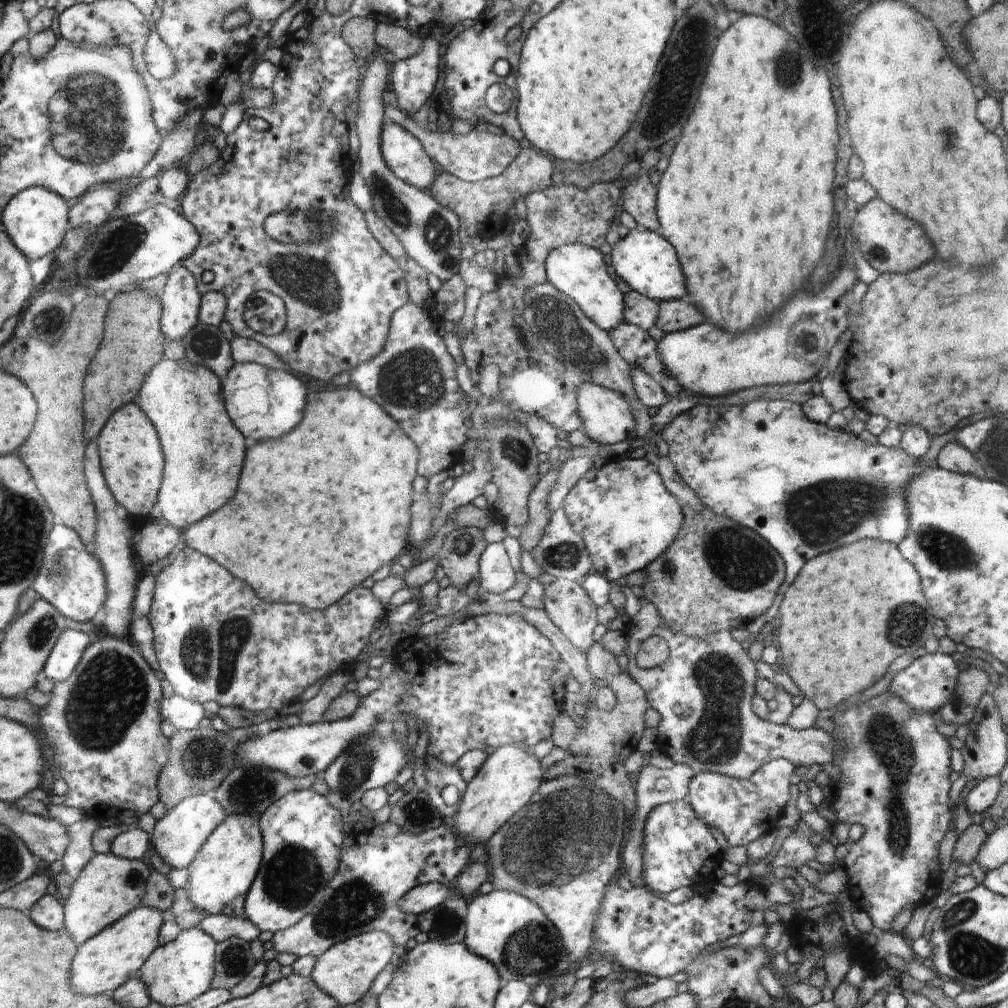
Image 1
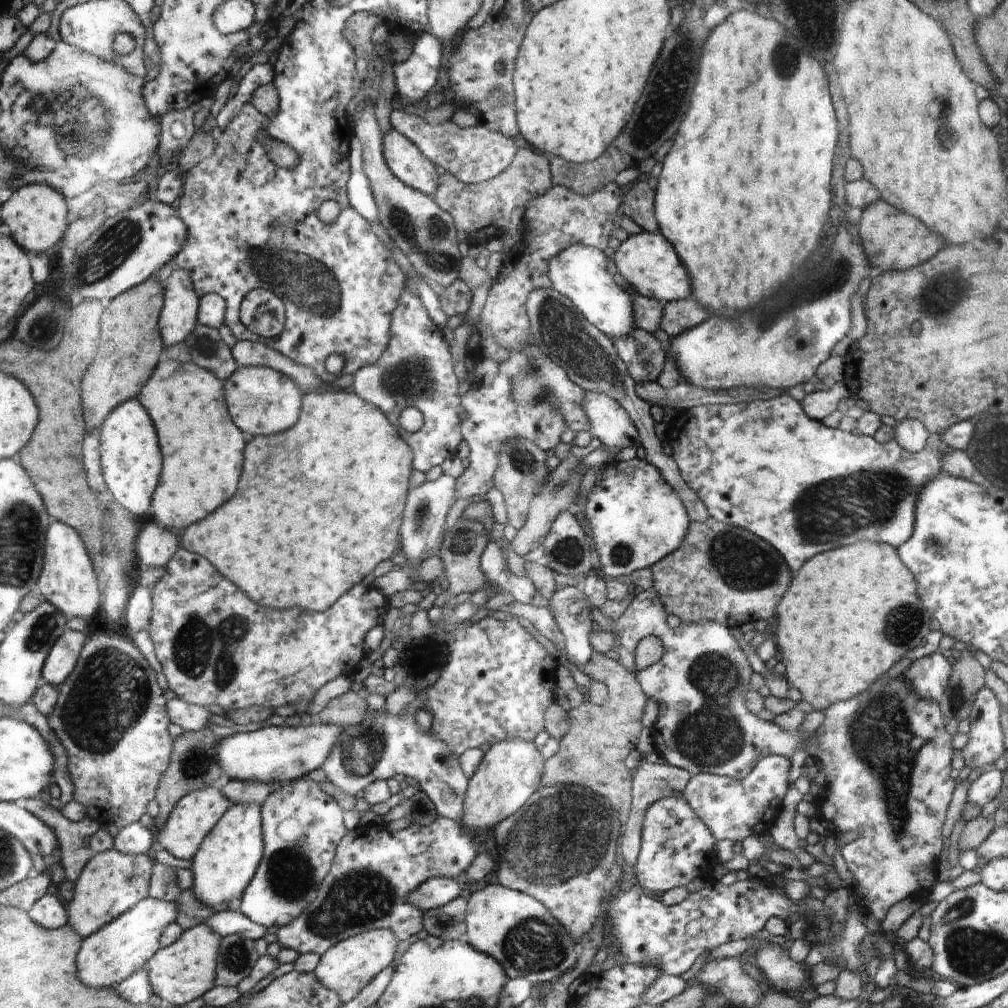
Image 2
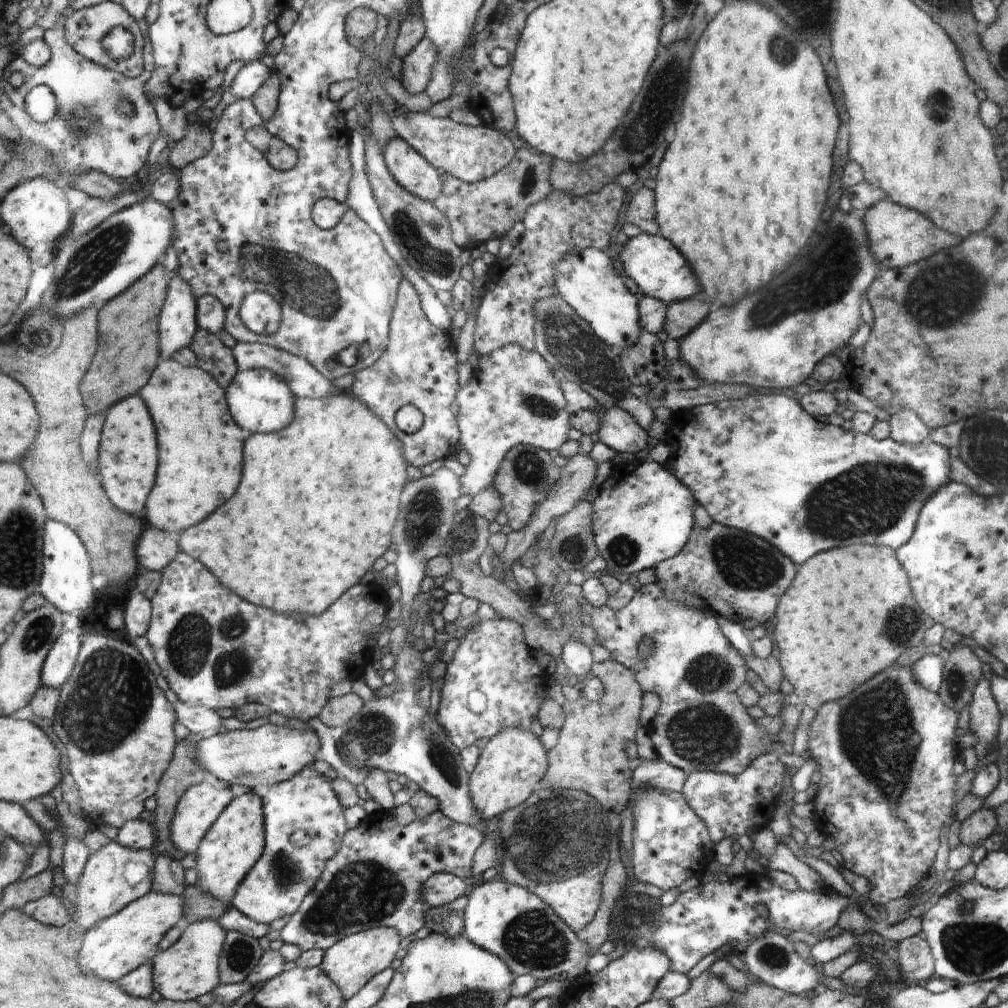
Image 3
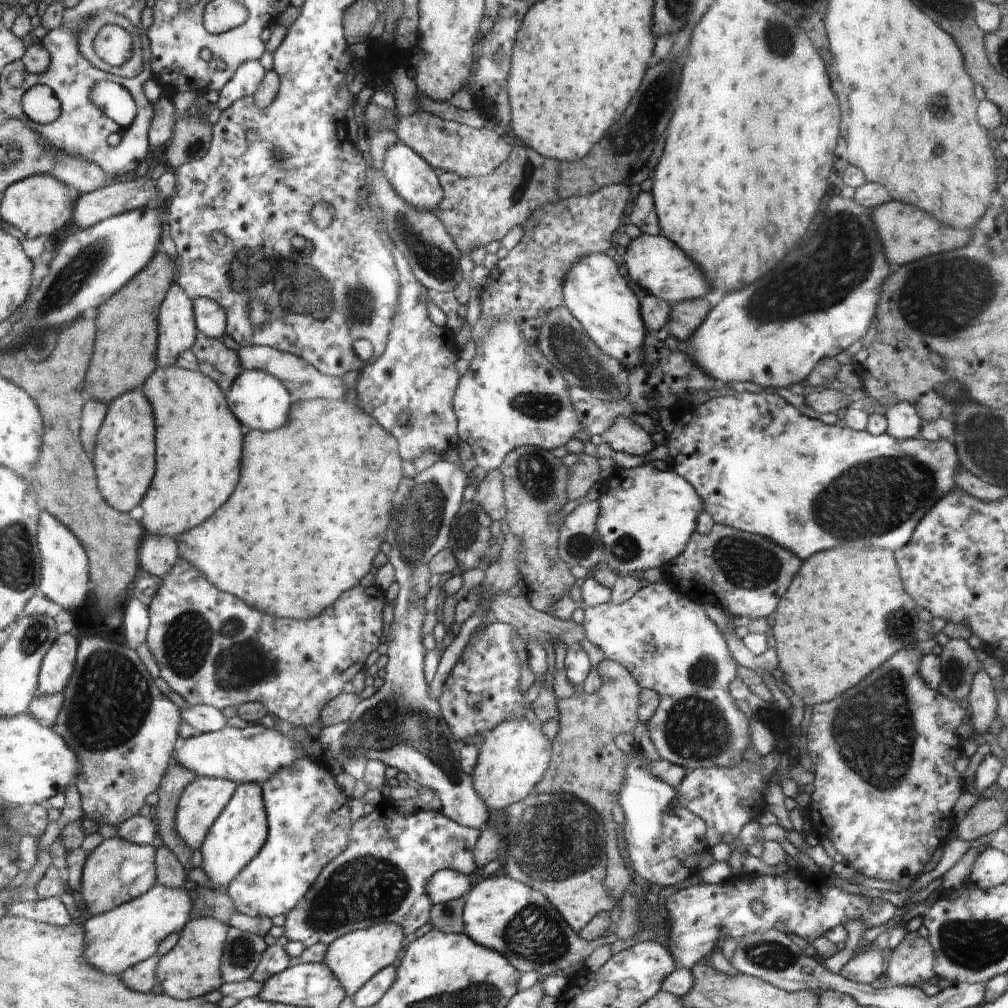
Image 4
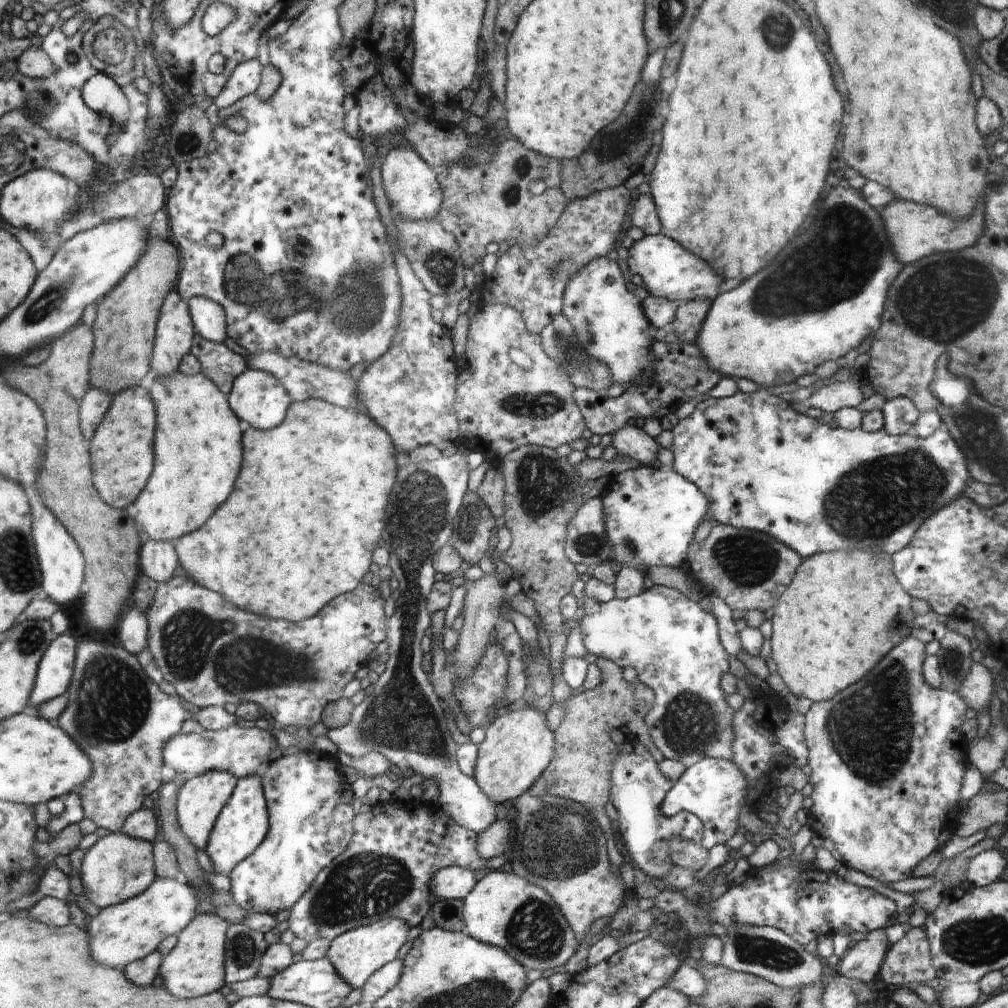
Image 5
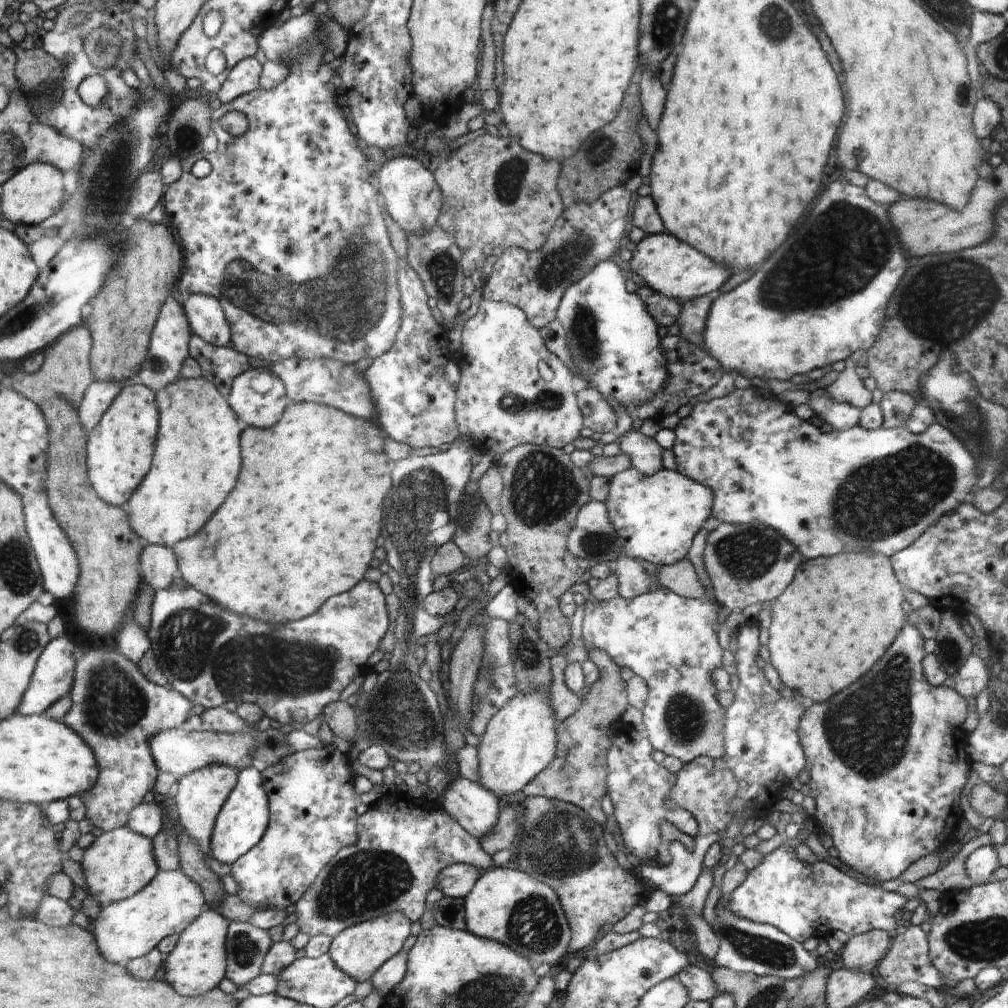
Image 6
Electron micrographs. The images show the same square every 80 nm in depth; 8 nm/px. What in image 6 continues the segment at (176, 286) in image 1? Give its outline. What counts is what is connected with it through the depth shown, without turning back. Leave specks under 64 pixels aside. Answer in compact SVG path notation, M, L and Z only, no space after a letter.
M170 296L170 300L166 300L166 308L162 308L162 320L158 320L158 332L154 332L154 338L149 341L146 359L142 362L141 368L138 368L138 383L156 394L166 384L178 380L181 377L182 366L188 358L188 340L191 340L189 320L186 320L184 310L176 302L176 298Z

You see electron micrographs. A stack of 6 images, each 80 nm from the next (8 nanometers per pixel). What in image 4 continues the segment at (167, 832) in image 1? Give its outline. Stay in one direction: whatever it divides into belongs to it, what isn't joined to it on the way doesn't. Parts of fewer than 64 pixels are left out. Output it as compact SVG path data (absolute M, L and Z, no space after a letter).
M198 777L185 788L177 804L176 831L181 839L192 851L200 849L210 827L216 822L218 816L228 801L232 798L237 784L228 779L218 777Z

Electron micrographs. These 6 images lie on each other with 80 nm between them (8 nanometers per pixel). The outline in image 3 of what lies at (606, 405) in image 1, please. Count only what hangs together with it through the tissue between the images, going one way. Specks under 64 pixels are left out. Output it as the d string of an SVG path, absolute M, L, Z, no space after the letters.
M601 406L601 430L598 438L601 443L616 451L616 453L632 453L637 455L645 448L651 447L651 440L647 431L624 409L612 406Z

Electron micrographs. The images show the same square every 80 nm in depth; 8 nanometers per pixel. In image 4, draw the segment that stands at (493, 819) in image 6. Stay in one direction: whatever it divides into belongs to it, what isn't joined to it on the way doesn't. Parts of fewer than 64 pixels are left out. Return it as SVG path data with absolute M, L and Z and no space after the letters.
M437 462L426 471L419 472L416 478L402 480L402 488L398 488L398 508L394 508L394 524L390 524L390 554L388 560L394 567L396 582L400 586L397 598L392 603L394 617L390 627L390 636L385 644L389 645L389 656L384 685L376 694L361 700L344 722L322 726L317 740L320 741L323 757L338 760L342 770L354 776L356 780L363 778L365 768L370 760L377 760L386 766L393 766L399 771L406 772L417 787L426 787L438 795L440 808L450 820L467 827L484 827L490 816L489 808L484 804L480 795L474 790L473 778L461 768L459 755L462 744L454 737L448 724L441 715L438 701L430 697L429 685L424 678L424 652L422 623L427 615L424 597L430 590L428 580L432 575L429 569L431 558L438 552L449 548L451 524L462 501L462 494L469 484L470 477L460 470L461 463Z

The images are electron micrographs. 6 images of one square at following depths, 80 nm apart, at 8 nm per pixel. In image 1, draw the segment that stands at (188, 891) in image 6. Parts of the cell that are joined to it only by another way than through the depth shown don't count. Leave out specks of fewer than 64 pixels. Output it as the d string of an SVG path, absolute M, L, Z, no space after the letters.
M140 906L81 944L72 964L74 984L78 984L78 992L86 992L88 997L110 998L122 984L133 978L138 979L141 968L159 946L160 927L168 919L170 919L168 912Z

